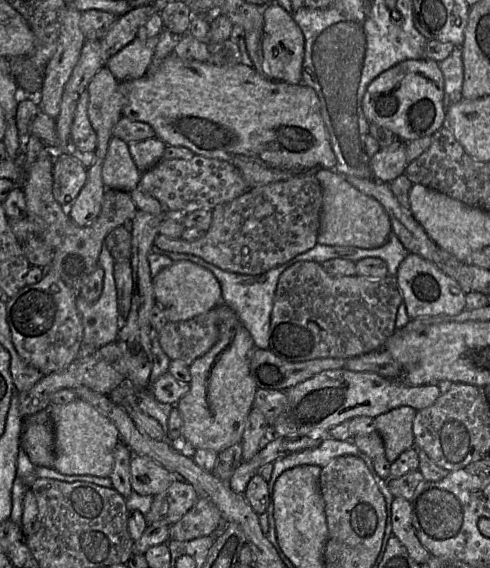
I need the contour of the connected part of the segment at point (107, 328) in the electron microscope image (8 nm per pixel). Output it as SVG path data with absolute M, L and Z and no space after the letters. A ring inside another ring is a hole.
M105 242L99 256L99 265L105 271L103 290L99 299L94 303L89 303L80 296L76 299L76 307L84 328L82 343L97 349L117 341L121 328L114 278L115 260Z

